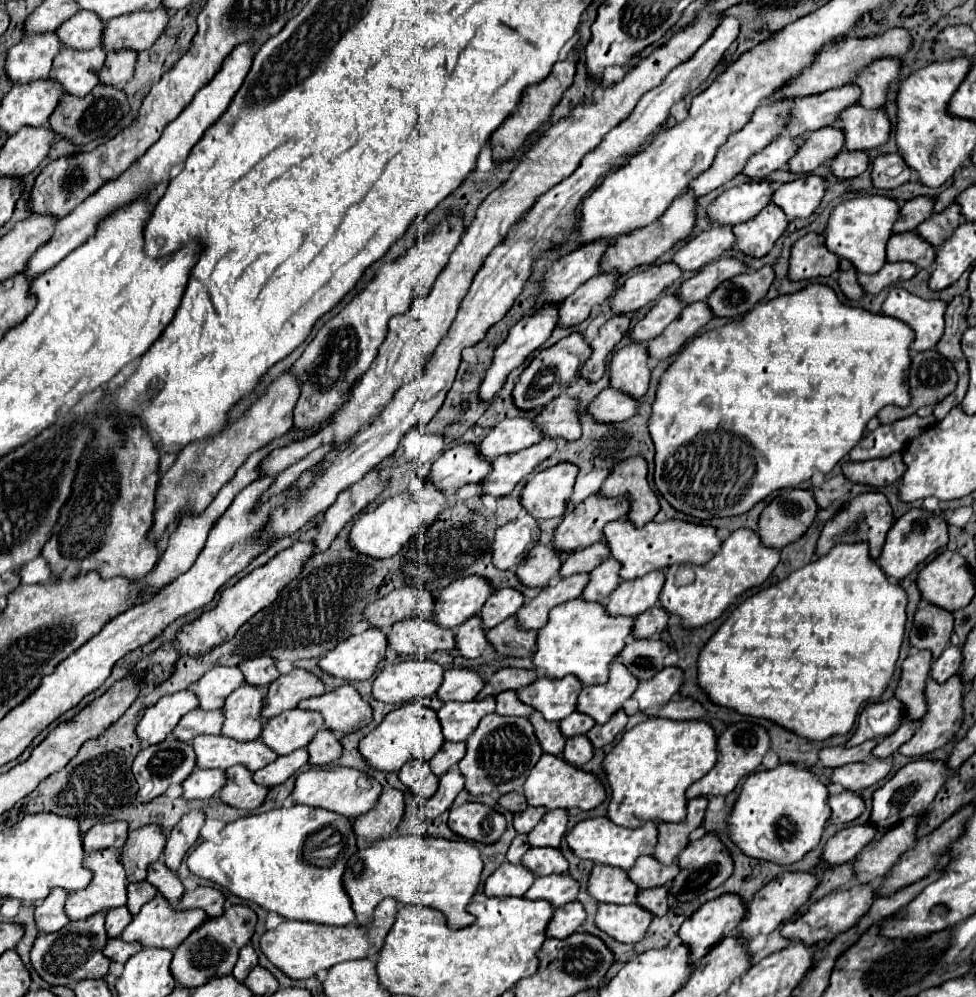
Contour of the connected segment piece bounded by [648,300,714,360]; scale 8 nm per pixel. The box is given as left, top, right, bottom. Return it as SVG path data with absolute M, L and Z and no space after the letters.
M700 300L682 310L682 314L658 336L648 342L648 352L656 360L664 360L672 354L678 354L686 342L690 342L702 326L714 318L708 302Z

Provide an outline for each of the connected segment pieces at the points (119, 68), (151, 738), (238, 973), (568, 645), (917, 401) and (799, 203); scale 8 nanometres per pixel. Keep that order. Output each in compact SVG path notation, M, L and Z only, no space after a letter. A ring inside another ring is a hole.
M110 50L106 66L100 72L100 82L104 84L124 84L134 78L138 52L134 50Z
M192 688L160 698L160 702L150 706L138 722L138 738L142 742L142 748L164 742L166 736L180 722L180 718L194 708L198 708L198 696Z
M246 944L242 950L240 950L240 958L232 970L232 974L238 978L238 980L244 980L248 976L248 972L258 964L258 954L256 950L252 948L252 944Z
M574 598L556 606L550 612L548 624L538 630L538 642L534 652L534 666L542 668L548 678L562 678L574 674L582 678L586 686L604 684L610 674L612 660L622 652L626 640L632 636L634 618L606 614L606 606Z
M926 350L926 352L918 352L912 356L912 366L910 366L910 372L908 372L908 386L910 386L910 394L912 394L912 402L910 406L906 408L900 408L900 406L886 406L878 412L878 418L882 424L890 424L890 422L896 422L900 418L906 418L906 416L912 416L918 408L922 406L928 406L928 404L936 404L936 402L942 402L950 392L954 392L956 388L956 382L958 382L958 374L952 366L952 362L948 358L944 358L942 354L938 354L936 350Z
M810 174L794 182L782 184L774 192L772 202L780 206L788 218L806 218L818 208L824 194L826 194L826 178Z

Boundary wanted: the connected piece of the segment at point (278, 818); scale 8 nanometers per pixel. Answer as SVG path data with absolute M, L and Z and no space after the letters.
M294 804L292 808L276 808L262 814L250 814L238 818L224 826L220 840L204 840L194 848L188 858L188 868L206 880L214 880L220 886L228 888L240 898L252 900L262 908L276 912L288 920L308 920L322 922L330 926L348 926L356 922L350 896L344 890L344 870L348 858L358 852L354 820L342 814L334 814L326 808L312 808L306 804Z

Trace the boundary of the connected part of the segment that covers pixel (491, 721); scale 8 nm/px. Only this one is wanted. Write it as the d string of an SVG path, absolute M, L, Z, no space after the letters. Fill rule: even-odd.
M492 712L482 718L474 734L466 740L468 752L460 760L458 768L466 778L466 790L472 796L492 794L502 796L508 792L522 792L522 784L526 782L530 770L542 756L542 746L536 738L534 726L528 718L522 716L502 716Z

